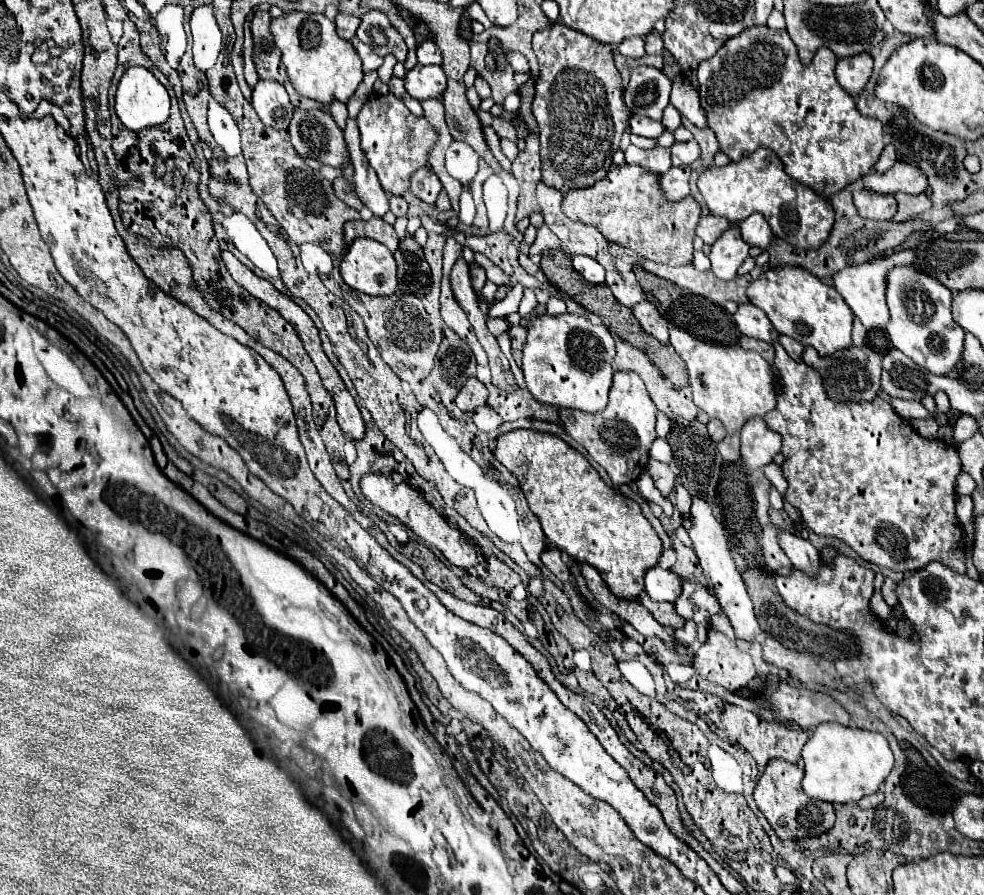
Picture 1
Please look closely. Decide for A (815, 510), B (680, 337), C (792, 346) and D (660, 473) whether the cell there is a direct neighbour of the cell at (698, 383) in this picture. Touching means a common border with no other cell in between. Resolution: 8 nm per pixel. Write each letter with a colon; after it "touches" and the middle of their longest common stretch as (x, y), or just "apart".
A: touches (776, 402)
B: touches (692, 349)
C: apart
D: apart

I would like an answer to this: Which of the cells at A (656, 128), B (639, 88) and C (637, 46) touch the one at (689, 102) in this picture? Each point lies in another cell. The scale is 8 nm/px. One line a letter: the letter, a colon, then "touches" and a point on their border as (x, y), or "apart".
A: apart
B: touches (670, 91)
C: apart

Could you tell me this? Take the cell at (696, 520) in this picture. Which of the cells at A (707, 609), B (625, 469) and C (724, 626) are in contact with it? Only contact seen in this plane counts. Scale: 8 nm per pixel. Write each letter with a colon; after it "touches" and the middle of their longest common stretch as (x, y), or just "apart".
A: touches (716, 597)
B: apart
C: touches (730, 624)

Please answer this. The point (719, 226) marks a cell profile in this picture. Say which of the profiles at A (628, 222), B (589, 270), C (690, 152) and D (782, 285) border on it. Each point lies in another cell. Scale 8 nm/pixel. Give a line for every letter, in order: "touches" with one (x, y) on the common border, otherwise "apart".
A: touches (696, 225)
B: apart
C: apart
D: apart

